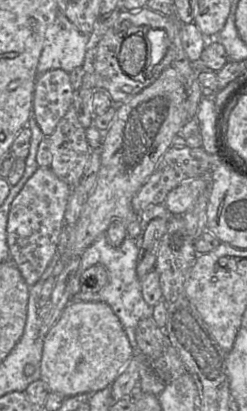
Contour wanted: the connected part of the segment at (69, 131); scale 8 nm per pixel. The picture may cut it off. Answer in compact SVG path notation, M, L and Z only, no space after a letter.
M71 105L54 132L47 136L52 155L50 169L70 187L76 186L89 163L91 149L77 110Z

